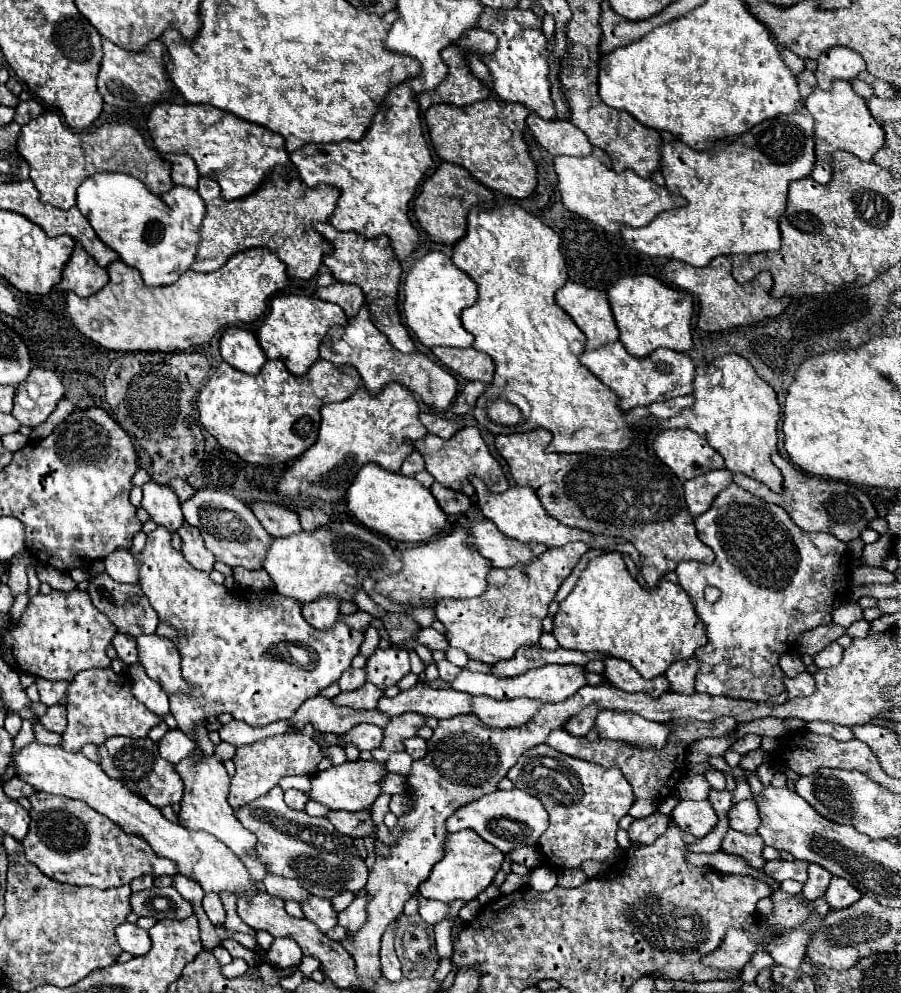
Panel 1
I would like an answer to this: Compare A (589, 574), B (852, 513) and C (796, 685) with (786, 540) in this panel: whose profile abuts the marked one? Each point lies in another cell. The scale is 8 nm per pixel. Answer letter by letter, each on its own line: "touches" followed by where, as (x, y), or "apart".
A: touches (696, 616)
B: touches (788, 514)
C: touches (784, 683)

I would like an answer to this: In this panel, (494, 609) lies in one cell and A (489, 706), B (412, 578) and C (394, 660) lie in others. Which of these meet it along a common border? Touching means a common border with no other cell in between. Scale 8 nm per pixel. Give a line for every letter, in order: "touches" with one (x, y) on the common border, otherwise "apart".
A: apart
B: touches (473, 596)
C: apart

